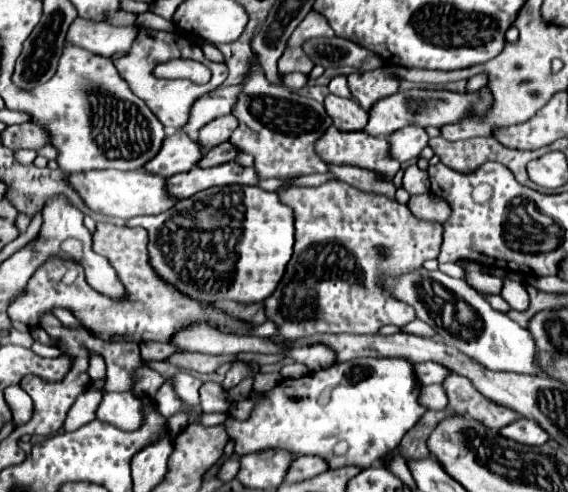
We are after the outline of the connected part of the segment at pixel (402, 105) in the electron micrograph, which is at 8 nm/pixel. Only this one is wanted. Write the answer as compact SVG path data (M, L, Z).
M481 88L477 94L455 94L447 90L399 90L393 96L387 96L379 100L371 110L369 110L369 122L363 128L363 132L371 136L389 136L391 132L403 128L403 126L445 126L445 124L455 124L459 122L465 114L471 110L477 114L483 114L491 106L491 94L487 88Z

